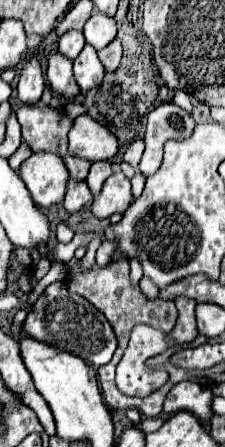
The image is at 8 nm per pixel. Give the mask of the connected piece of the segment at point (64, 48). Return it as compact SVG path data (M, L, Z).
M68 31L58 39L58 51L72 61L80 55L84 45L86 45L86 41L84 41L82 31Z

